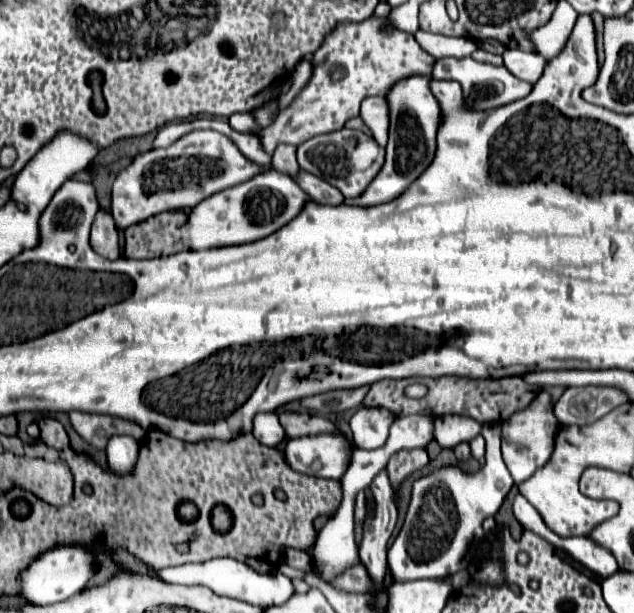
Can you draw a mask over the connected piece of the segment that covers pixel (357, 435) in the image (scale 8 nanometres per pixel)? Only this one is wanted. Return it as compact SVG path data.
M361 407L351 417L351 431L359 449L379 449L389 439L389 427L393 425L393 413L385 409Z

